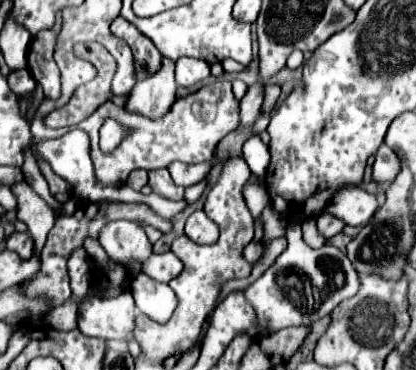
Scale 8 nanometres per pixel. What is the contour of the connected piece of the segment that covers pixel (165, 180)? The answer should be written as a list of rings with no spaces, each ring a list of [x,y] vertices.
[[[162,168],[162,170],[150,170],[148,176],[150,176],[148,184],[152,186],[152,190],[156,194],[160,194],[164,198],[170,198],[170,200],[182,200],[184,188],[180,188],[180,186],[176,186],[172,182],[172,178],[170,178],[170,174],[168,174],[166,168]]]

